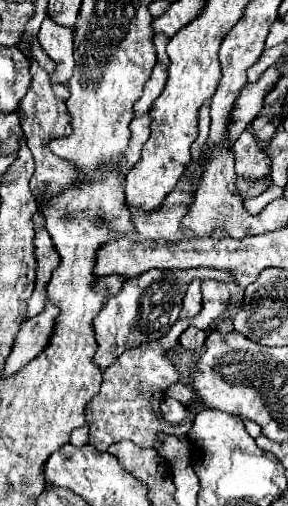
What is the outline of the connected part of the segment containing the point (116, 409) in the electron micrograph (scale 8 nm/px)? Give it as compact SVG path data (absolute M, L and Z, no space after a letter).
M178 320L162 340L148 342L148 344L144 342L138 348L126 350L126 354L122 354L118 362L114 362L114 366L106 368L100 392L86 404L86 424L90 426L90 444L98 452L104 452L110 444L116 444L122 440L132 440L134 444L144 448L156 448L156 444L160 442L158 432L166 436L188 434L188 430L192 428L194 416L188 416L180 424L170 424L164 420L160 412L164 390L178 382L178 370L174 368L174 364L170 364L164 358L164 354L172 346L176 346L180 334L188 326L190 326L188 322Z

